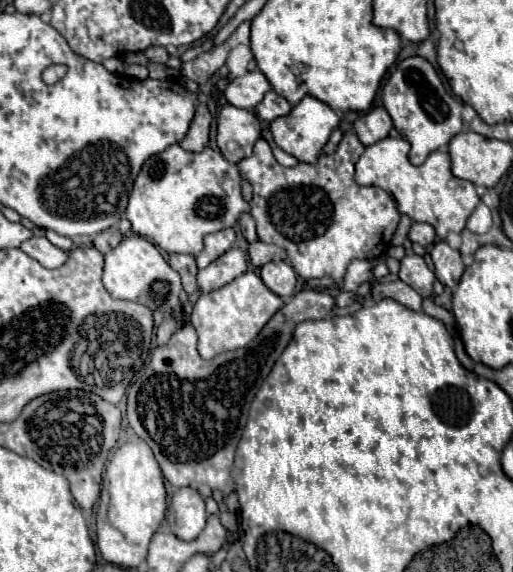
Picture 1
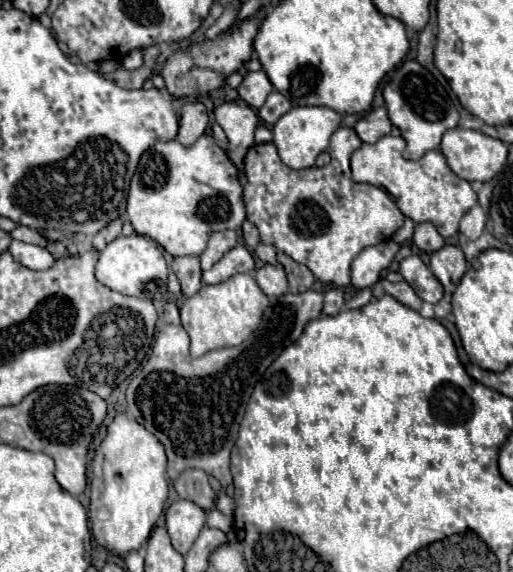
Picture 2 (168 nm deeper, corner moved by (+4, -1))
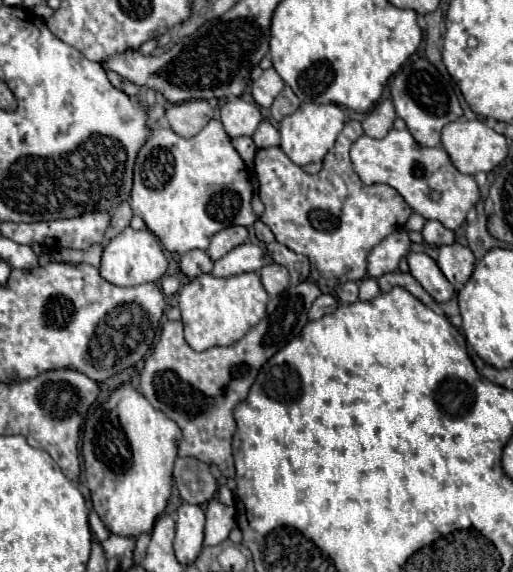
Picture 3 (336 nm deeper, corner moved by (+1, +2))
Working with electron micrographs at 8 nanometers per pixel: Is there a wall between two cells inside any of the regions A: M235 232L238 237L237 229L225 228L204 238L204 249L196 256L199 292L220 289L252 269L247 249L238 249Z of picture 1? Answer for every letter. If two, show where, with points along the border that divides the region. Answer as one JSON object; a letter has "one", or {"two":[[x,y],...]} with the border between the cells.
{"A":{"two":[[236,245],[223,252],[207,266],[198,270]]}}

